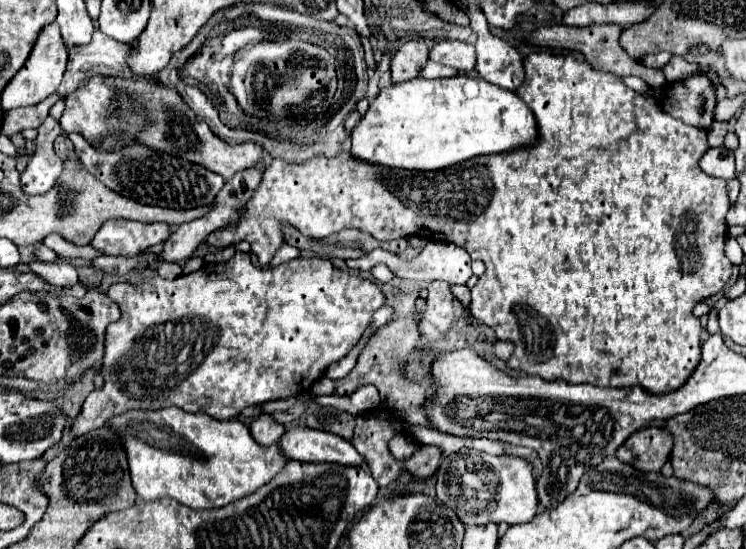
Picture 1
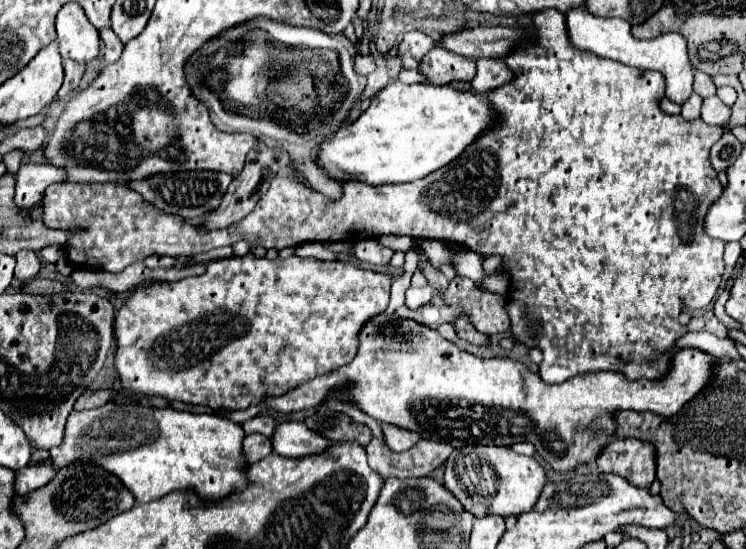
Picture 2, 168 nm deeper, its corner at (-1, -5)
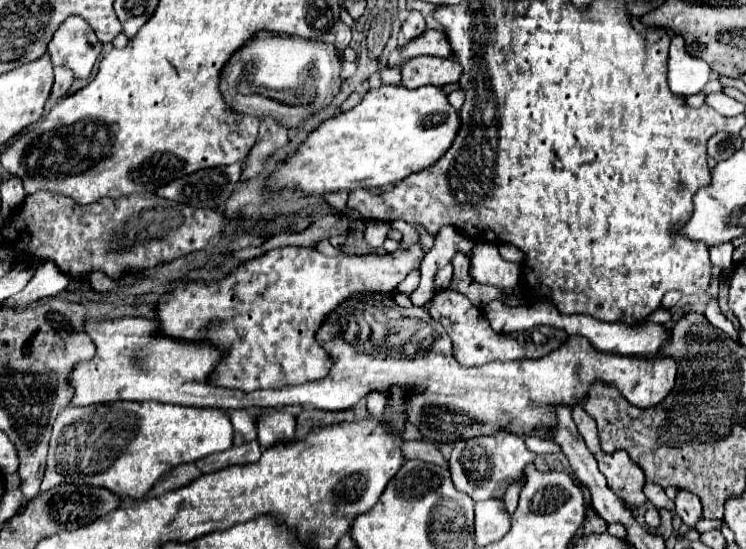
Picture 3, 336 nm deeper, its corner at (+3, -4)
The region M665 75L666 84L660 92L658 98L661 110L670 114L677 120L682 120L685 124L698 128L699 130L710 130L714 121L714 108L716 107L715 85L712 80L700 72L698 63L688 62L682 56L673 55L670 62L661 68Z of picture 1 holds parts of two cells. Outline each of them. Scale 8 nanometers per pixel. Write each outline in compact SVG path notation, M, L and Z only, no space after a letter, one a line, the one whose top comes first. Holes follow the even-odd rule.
M673 55L670 62L661 69L665 75L666 82L670 84L678 80L684 80L684 78L688 78L692 74L699 74L700 72L698 63L688 62L682 56L676 55Z
M702 72L666 84L658 98L661 110L699 130L710 130L716 107L715 85Z

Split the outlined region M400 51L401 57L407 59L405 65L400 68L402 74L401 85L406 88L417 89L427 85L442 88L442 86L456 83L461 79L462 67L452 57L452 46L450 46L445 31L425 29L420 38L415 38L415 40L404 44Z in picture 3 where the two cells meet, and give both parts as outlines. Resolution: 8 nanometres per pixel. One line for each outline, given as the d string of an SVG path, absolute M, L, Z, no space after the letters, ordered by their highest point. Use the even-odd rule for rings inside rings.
M427 30L421 34L420 38L404 44L400 48L403 59L412 59L418 56L435 56L439 58L449 58L453 55L452 46L450 46L445 31Z
M418 56L408 59L400 70L401 85L412 89L427 85L442 88L458 82L462 76L461 64L454 61L454 57Z

